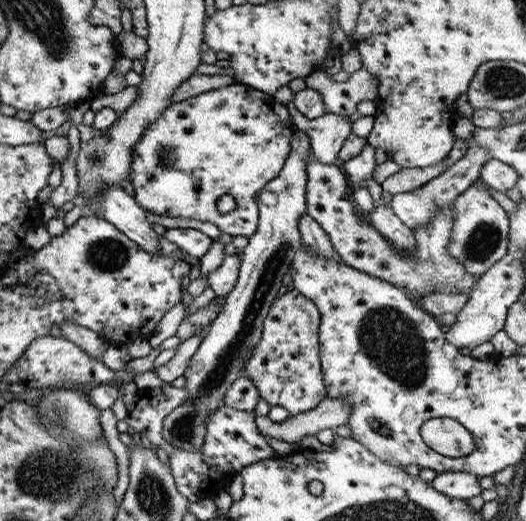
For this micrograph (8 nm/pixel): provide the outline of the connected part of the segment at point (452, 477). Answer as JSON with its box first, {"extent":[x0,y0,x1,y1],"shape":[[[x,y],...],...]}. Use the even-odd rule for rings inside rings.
{"extent":[429,471,482,500],"shape":[[[444,471],[436,474],[429,484],[438,492],[454,499],[469,500],[479,495],[482,490],[478,486],[477,475],[463,471]]]}

